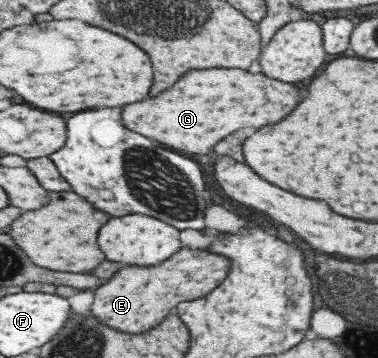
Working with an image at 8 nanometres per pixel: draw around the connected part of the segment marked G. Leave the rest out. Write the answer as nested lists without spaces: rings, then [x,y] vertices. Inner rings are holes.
[[[207,68],[189,70],[173,86],[161,94],[125,104],[121,122],[131,132],[157,140],[169,148],[207,154],[215,142],[239,128],[261,128],[281,120],[299,100],[299,92],[291,84],[269,80],[263,74],[249,74],[239,68]]]

